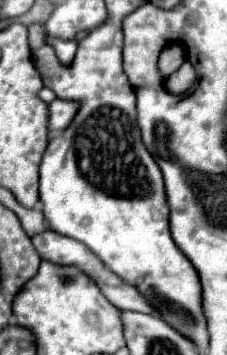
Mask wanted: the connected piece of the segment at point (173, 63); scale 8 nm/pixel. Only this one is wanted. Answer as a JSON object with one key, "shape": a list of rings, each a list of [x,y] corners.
{"shape":[[[172,43],[168,47],[164,47],[164,51],[160,53],[158,59],[158,71],[162,75],[162,79],[168,79],[186,59],[186,47],[180,43]]]}

